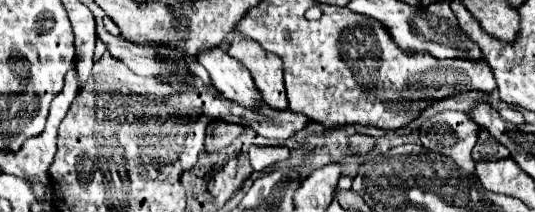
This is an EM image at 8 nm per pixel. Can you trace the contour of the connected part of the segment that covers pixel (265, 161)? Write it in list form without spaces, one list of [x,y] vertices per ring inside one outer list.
[[[252,145],[248,149],[248,157],[250,163],[254,167],[254,171],[262,171],[278,161],[288,159],[288,147],[286,145],[278,145],[278,147],[268,147],[268,145]]]

